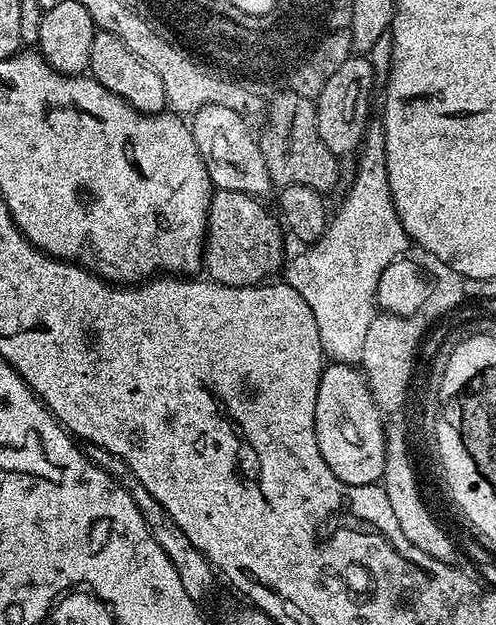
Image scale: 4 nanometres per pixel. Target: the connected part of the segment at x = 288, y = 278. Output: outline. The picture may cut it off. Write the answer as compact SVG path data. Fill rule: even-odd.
M380 122L369 123L365 133L364 142L358 149L358 157L360 161L356 164L356 177L352 180L352 189L344 196L344 201L340 204L340 209L335 209L334 215L328 221L328 228L324 235L316 241L315 244L307 245L296 257L289 259L282 268L283 283L288 284L294 290L298 290L298 294L302 294L302 298L306 298L306 306L310 306L310 310L314 313L314 322L318 322L318 338L322 338L322 350L325 357L329 361L338 364L350 364L353 366L360 364L362 358L362 345L366 343L366 333L370 331L370 322L378 315L378 301L376 299L376 291L378 290L378 282L382 278L382 270L386 270L386 266L390 266L390 262L394 262L397 258L403 257L407 248L410 248L410 241L406 230L402 226L402 222L396 213L394 206L394 198L390 194L390 182L386 178L386 142L384 141L384 125Z

